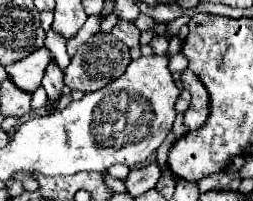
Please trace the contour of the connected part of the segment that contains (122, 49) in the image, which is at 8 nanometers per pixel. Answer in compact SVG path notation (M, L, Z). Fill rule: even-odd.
M98 31L84 45L80 45L76 55L72 57L72 61L64 73L64 85L68 85L70 89L78 89L82 93L98 91L104 85L108 85L110 81L114 81L116 77L124 75L128 63L130 63L130 49L126 45L122 45L122 41L118 41L112 33Z

